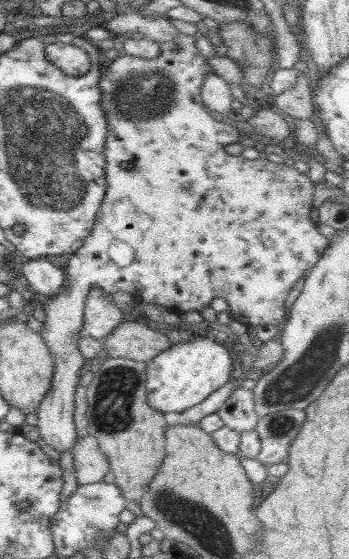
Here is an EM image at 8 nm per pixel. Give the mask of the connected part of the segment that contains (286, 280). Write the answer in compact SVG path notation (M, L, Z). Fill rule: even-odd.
M181 33L172 41L162 42L160 44L160 53L155 58L144 59L136 56L120 53L115 60L105 61L101 69L101 78L99 88L101 89L101 108L105 113L107 121L107 138L105 142L105 174L107 189L103 197L103 204L95 216L95 224L85 238L85 242L70 257L70 261L65 269L66 282L63 290L57 295L43 299L42 308L45 311L46 318L40 330L40 335L44 338L47 348L53 354L54 373L52 376L50 389L47 391L43 400L39 403L36 410L37 428L39 434L45 442L53 447L57 452L70 451L76 443L77 432L74 425L73 412L75 412L75 388L80 380L79 374L83 368L85 359L78 349L78 336L82 330L84 321L84 304L93 287L98 286L107 296L113 296L116 292L126 292L131 294L135 301L151 303L152 305L161 305L166 309L182 314L183 312L200 311L209 306L213 298L225 298L228 302L228 312L237 322L241 322L249 327L257 325L274 324L281 326L287 317L285 300L289 296L295 284L300 278L306 276L307 272L320 259L329 245L330 237L323 235L318 228L318 224L311 222L310 214L314 198L315 184L306 174L298 172L290 162L273 163L269 160L247 160L243 156L231 156L225 152L225 146L240 142L241 132L235 127L223 123L219 117L210 113L202 104L201 87L204 83L204 76L212 72L213 67L209 61L197 50L195 38ZM121 162L133 163L133 168L123 170ZM140 166L147 167L147 174L139 174L137 170ZM121 250L133 250L125 252L127 256L121 258Z

